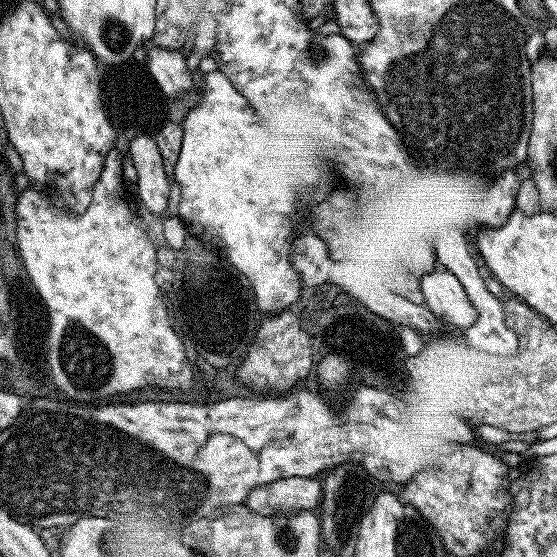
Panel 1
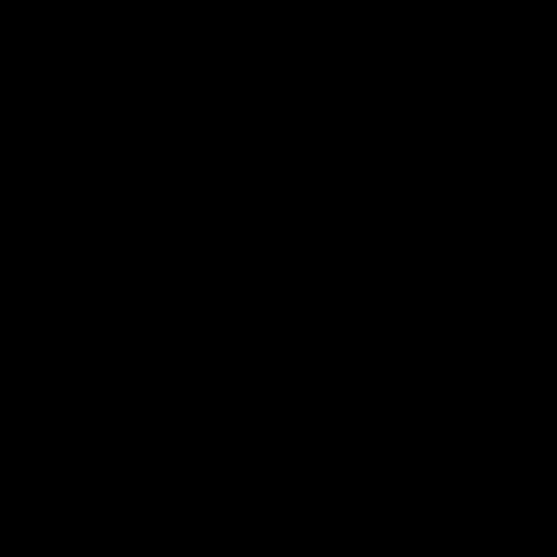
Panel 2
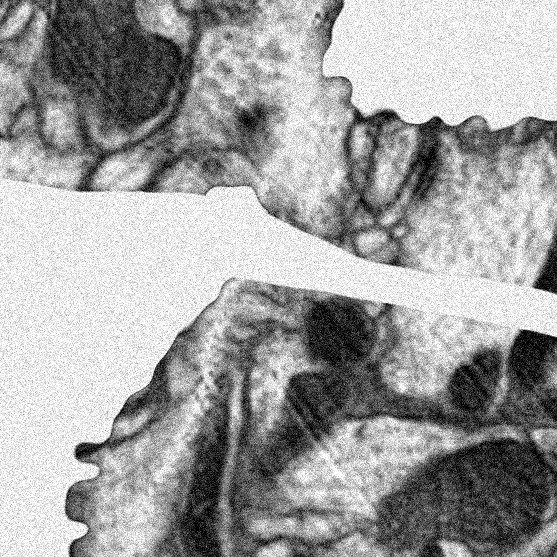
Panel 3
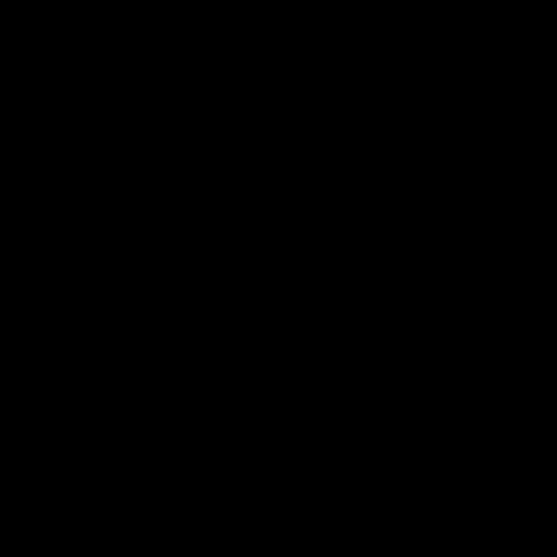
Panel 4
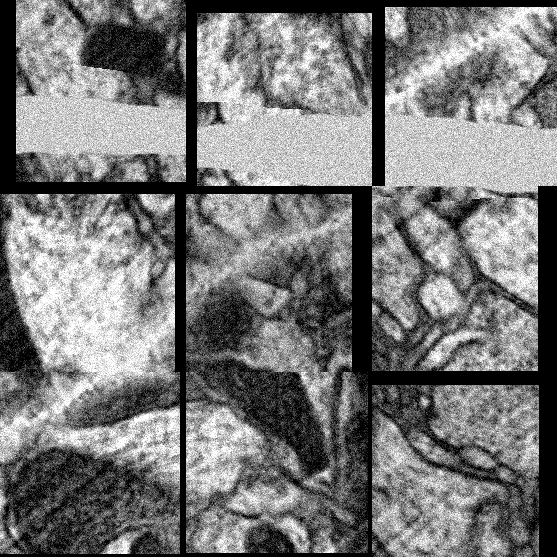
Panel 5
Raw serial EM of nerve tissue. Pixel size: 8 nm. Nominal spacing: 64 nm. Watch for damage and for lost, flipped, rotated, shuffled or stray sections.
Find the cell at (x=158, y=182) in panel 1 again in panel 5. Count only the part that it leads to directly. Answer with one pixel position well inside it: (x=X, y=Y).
(x=180, y=166)

